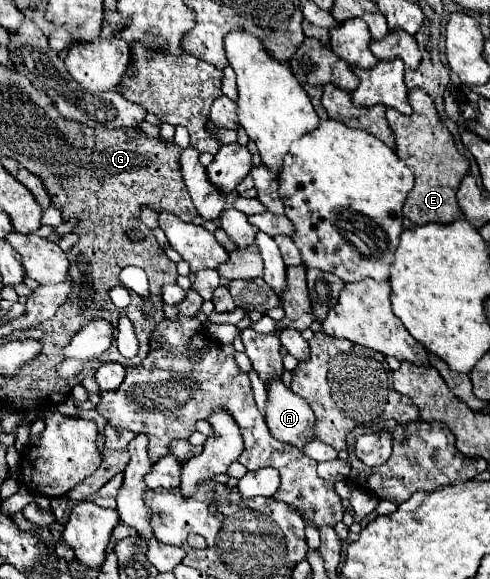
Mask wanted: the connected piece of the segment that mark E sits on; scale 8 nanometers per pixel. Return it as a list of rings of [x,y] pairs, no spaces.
[[[419,88],[409,90],[409,104],[413,108],[411,116],[403,116],[395,108],[387,108],[387,122],[395,134],[395,144],[397,144],[395,152],[399,154],[399,158],[407,162],[407,166],[415,174],[415,186],[405,200],[403,214],[413,224],[455,222],[461,218],[461,208],[457,204],[455,194],[461,178],[469,170],[469,160],[463,154],[459,154],[451,132],[441,124],[435,104],[425,90]]]

